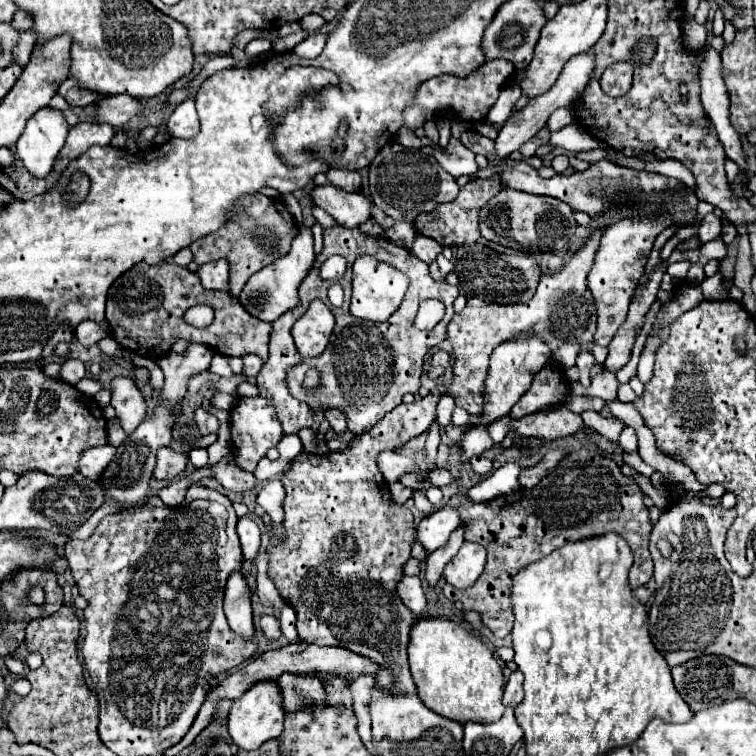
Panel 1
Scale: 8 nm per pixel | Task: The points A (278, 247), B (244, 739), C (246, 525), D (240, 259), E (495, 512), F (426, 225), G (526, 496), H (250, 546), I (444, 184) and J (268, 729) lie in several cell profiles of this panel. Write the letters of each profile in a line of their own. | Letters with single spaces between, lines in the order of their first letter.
A D
B J
C H
E G
F
I

